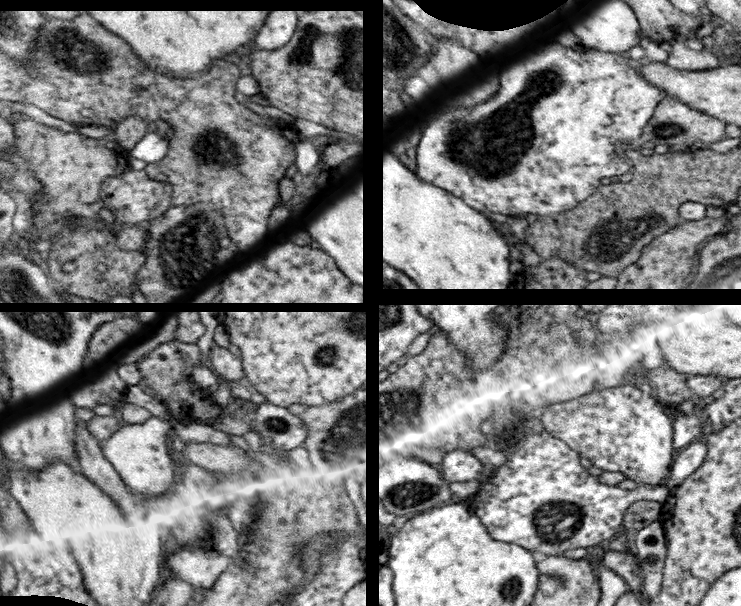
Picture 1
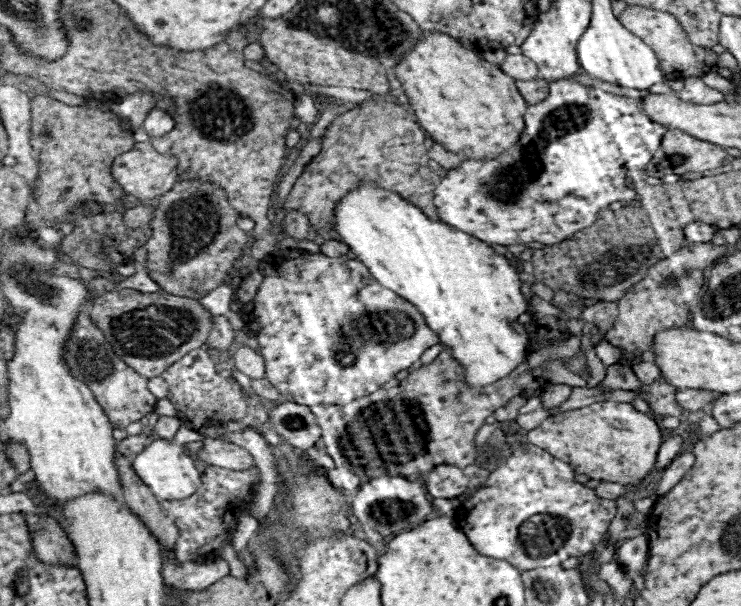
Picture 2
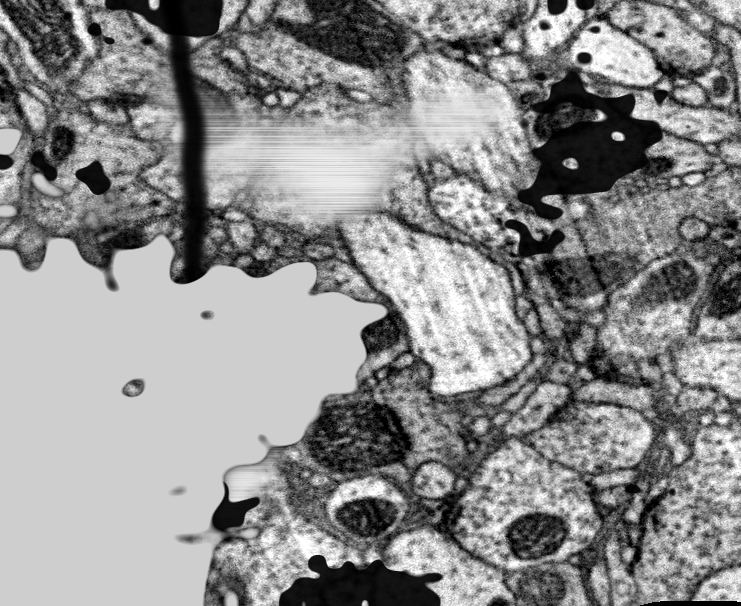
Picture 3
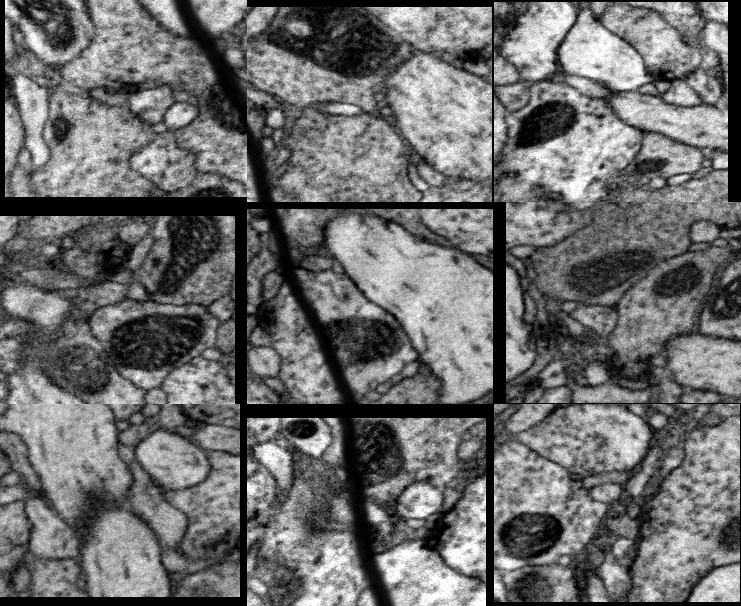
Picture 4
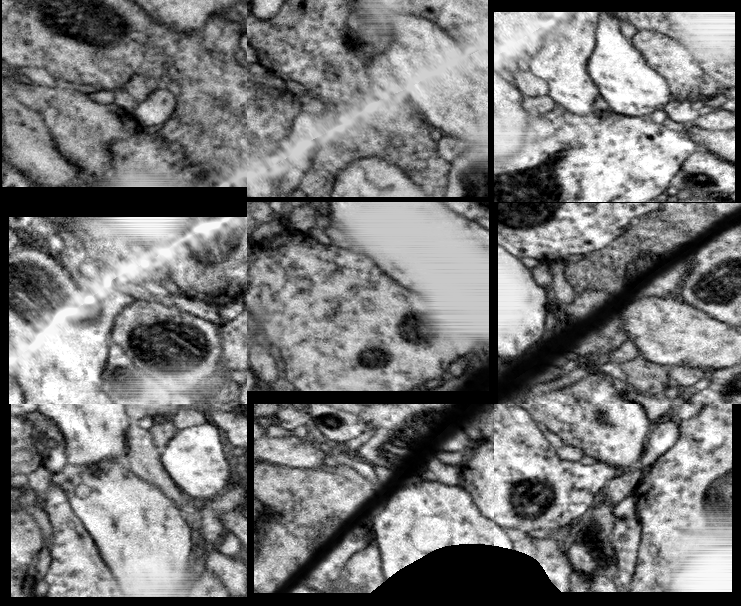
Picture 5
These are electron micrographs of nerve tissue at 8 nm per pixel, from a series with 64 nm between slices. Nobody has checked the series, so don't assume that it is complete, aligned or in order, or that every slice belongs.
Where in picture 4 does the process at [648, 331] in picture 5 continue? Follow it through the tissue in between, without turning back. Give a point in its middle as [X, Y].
[735, 370]

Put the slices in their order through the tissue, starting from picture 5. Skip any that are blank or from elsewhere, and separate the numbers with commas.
5, 1, 2, 4, 3

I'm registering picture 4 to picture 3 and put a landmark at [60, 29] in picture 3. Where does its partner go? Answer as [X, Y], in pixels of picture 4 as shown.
[64, 18]

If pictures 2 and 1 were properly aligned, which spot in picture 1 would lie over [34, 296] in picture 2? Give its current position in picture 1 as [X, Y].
[29, 325]

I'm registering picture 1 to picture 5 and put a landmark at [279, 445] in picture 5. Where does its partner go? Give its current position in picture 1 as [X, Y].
[232, 450]

